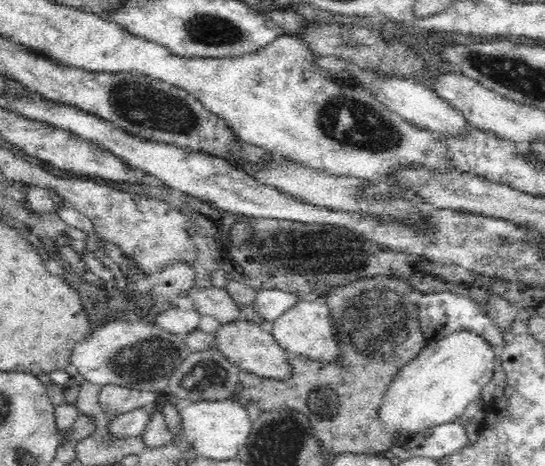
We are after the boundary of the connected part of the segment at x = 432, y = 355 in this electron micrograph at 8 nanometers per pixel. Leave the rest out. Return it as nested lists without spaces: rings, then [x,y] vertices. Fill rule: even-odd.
[[[458,331],[445,339],[432,341],[405,364],[383,393],[378,419],[390,435],[406,437],[433,426],[458,421],[471,402],[480,400],[480,392],[494,374],[490,344],[470,331]]]

